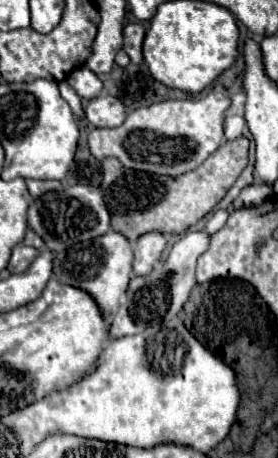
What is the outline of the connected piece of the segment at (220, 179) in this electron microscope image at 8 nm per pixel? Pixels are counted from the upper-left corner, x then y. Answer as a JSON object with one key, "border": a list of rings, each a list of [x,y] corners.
{"border":[[[239,137],[233,141],[225,141],[195,171],[189,171],[179,177],[133,171],[121,165],[115,157],[107,157],[103,161],[101,189],[105,193],[105,203],[111,213],[111,227],[123,233],[129,241],[135,241],[147,231],[183,233],[225,197],[229,187],[247,167],[247,153],[249,139]]]}

